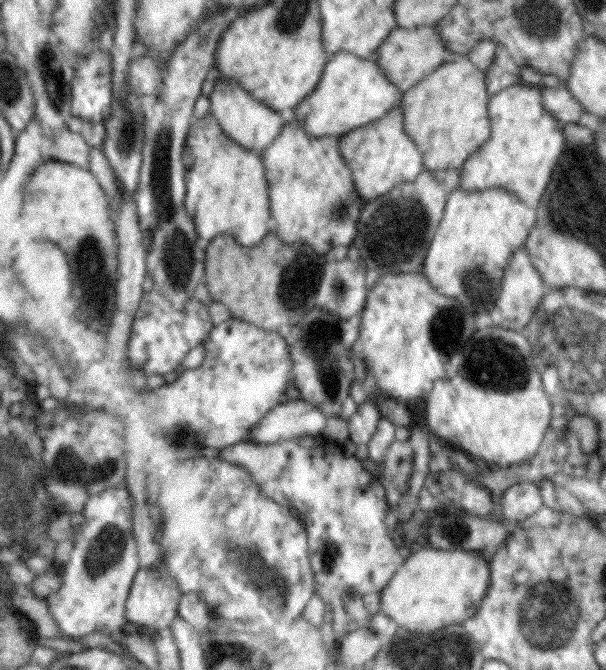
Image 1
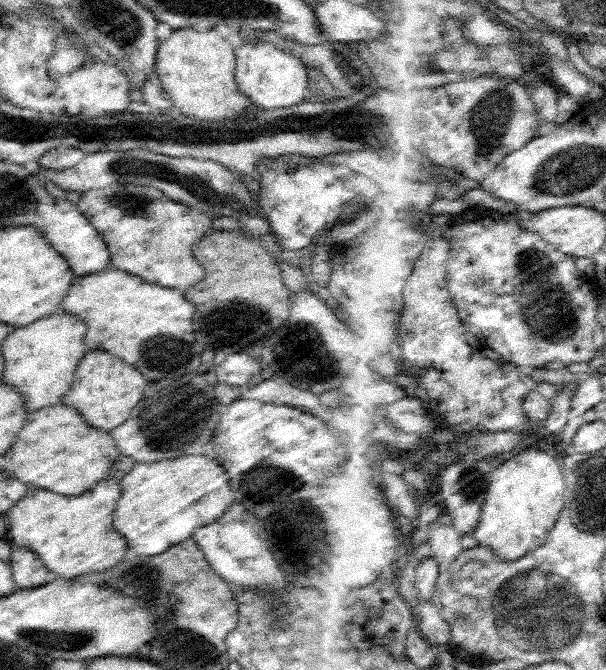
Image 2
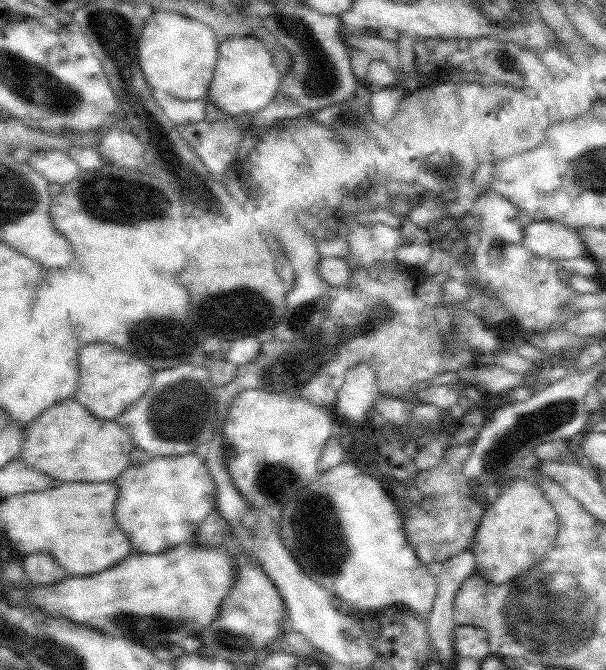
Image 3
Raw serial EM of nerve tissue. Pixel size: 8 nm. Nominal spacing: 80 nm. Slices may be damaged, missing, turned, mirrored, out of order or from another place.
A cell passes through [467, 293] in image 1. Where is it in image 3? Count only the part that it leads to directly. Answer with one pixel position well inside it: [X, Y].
[160, 505]

